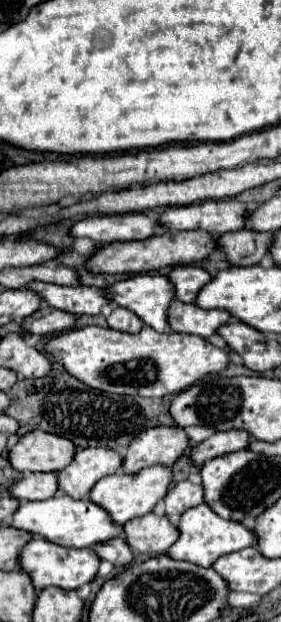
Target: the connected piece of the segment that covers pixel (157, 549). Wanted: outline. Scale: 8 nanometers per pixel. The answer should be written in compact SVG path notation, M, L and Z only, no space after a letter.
M154 513L124 523L124 533L136 553L166 553L180 535L178 527L166 515L158 517Z

